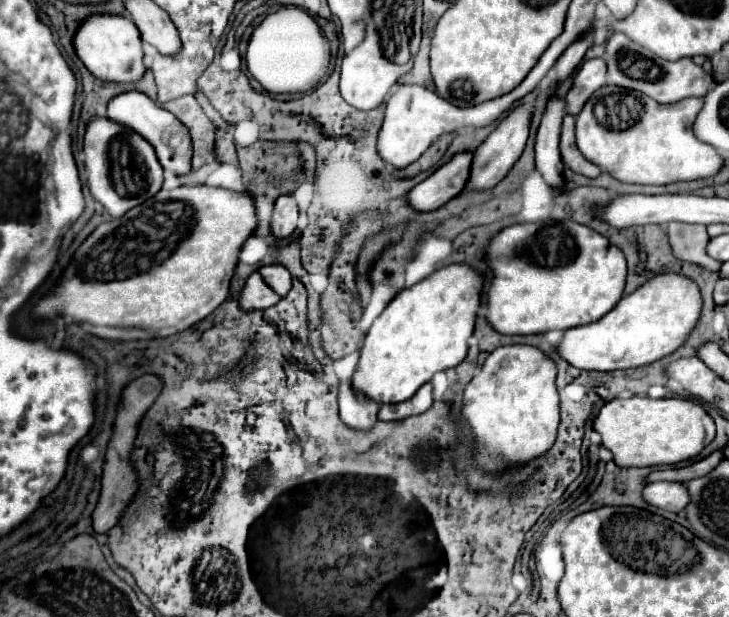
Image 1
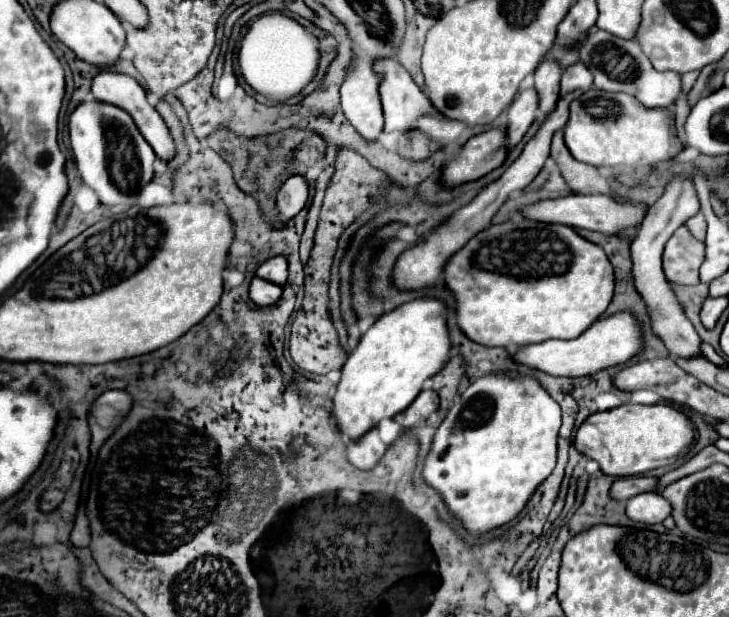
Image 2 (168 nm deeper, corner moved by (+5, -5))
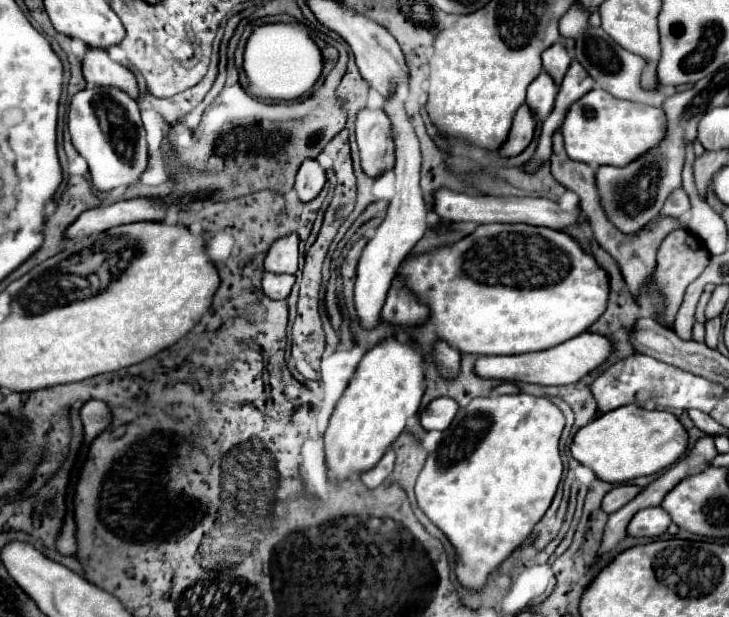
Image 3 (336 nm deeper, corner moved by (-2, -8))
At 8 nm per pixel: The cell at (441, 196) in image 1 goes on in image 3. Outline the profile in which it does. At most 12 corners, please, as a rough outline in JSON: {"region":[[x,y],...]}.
{"region":[[527,105],[515,113],[501,157],[519,155],[533,139],[535,117]]}

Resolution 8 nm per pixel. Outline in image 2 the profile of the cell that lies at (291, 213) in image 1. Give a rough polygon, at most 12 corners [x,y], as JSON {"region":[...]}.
{"region":[[292,176],[280,188],[276,206],[286,220],[304,208],[308,182]]}

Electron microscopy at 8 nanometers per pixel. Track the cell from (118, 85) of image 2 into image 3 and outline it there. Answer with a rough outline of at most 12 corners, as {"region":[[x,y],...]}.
{"region":[[89,49],[83,75],[89,85],[115,87],[139,99],[137,77],[109,59]]}

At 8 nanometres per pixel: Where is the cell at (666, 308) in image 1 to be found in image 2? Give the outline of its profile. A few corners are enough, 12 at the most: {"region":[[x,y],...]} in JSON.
{"region":[[628,310],[574,340],[520,348],[512,360],[550,376],[590,376],[642,350]]}

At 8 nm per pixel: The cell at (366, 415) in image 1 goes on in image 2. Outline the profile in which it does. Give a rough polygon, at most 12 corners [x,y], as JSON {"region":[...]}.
{"region":[[374,428],[348,444],[348,460],[360,470],[372,470],[388,446]]}

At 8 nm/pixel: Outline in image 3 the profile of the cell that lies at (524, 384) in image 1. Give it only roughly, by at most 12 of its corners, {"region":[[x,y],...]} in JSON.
{"region":[[475,397],[415,495],[481,589],[563,475],[561,409]]}

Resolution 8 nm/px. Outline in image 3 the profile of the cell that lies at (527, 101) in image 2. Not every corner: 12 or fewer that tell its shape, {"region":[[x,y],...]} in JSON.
{"region":[[545,71],[527,87],[537,121],[551,113],[557,87]]}

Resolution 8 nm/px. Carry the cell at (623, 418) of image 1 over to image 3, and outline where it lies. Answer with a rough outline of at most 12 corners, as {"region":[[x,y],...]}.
{"region":[[625,405],[581,427],[571,455],[609,483],[659,473],[689,435]]}

